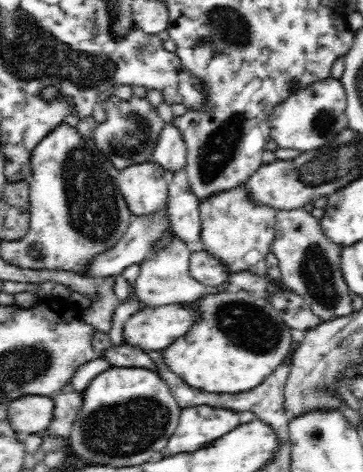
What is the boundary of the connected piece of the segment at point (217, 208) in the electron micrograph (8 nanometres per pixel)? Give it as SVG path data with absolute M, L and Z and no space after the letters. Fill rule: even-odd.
M240 185L224 191L221 194L215 194L214 197L200 201L200 233L199 240L202 250L211 254L211 257L219 261L223 269L227 271L225 281L229 281L231 275L240 271L250 271L251 273L261 275L267 281L267 301L271 303L271 295L279 291L290 290L283 285L283 281L271 281L268 279L267 266L265 259L269 252L275 237L275 219L277 210L269 206L252 205L244 197Z

